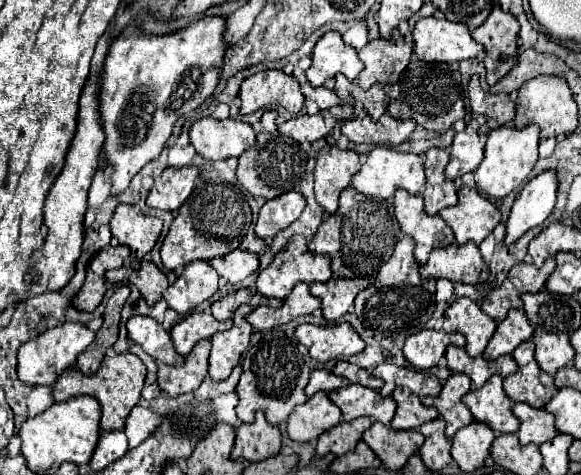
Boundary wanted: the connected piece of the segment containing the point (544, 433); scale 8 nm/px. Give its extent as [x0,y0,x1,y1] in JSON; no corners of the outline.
[514,404,558,446]

